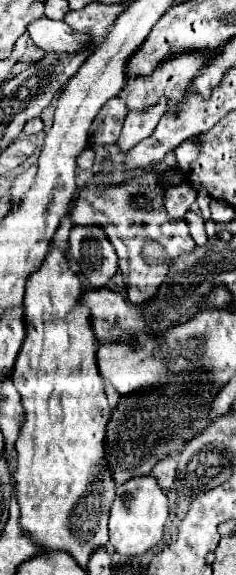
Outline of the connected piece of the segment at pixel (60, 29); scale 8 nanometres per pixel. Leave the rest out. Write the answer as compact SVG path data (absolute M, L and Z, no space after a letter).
M46 16L34 20L28 24L28 34L32 42L42 48L44 52L68 52L74 54L76 50L82 50L88 46L92 40L90 38L80 38L64 20L50 20Z

